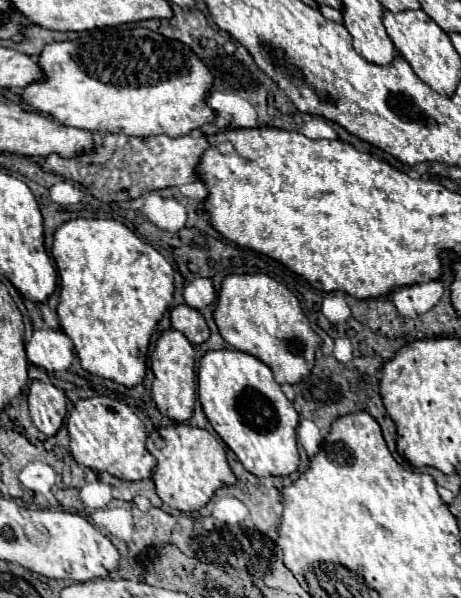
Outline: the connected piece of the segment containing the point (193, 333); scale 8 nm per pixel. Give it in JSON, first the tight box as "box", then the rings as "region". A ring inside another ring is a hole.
{"box":[170,304,210,344],"region":[[[180,304],[170,310],[170,322],[172,322],[172,328],[182,332],[192,344],[202,344],[210,336],[204,316],[196,308],[190,308],[186,304]]]}

